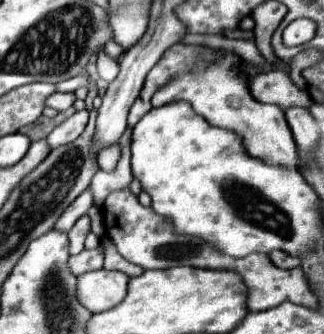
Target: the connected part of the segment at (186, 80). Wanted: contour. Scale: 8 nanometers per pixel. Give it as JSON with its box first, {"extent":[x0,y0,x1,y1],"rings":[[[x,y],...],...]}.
{"extent":[151,52,305,172],"rings":[[[227,52],[227,56],[221,58],[217,64],[207,64],[199,72],[185,74],[179,80],[173,80],[161,90],[157,90],[153,94],[151,104],[157,108],[169,102],[185,100],[193,106],[197,114],[201,114],[213,126],[235,132],[241,138],[241,144],[249,156],[263,160],[271,166],[287,166],[287,168],[295,168],[297,172],[305,172],[305,160],[301,158],[301,152],[291,136],[283,110],[279,106],[261,104],[253,100],[253,96],[247,90],[249,80],[237,68],[239,60],[241,58],[237,54]]]}

